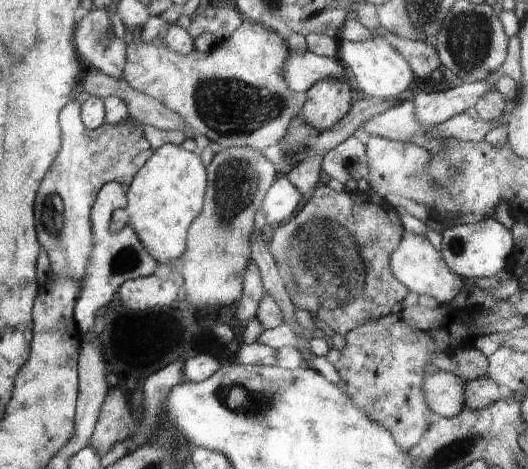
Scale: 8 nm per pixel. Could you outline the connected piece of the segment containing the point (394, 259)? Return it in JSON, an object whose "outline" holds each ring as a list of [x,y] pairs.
{"outline":[[[404,231],[400,247],[389,257],[389,267],[393,277],[407,287],[407,291],[420,295],[434,297],[439,306],[449,305],[455,295],[461,291],[464,282],[459,275],[455,275],[445,263],[441,250],[437,251],[429,242],[426,235]]]}

